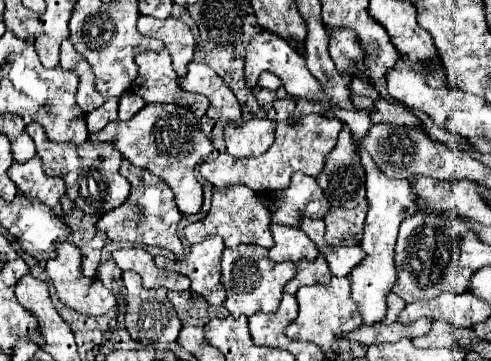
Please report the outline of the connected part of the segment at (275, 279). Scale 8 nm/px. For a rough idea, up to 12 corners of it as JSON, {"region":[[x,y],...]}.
{"region":[[259,245],[225,249],[223,307],[233,315],[275,313],[295,277]]}

